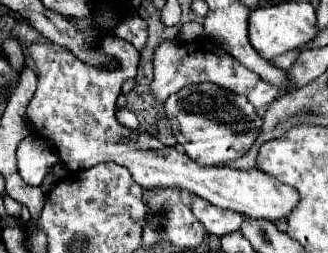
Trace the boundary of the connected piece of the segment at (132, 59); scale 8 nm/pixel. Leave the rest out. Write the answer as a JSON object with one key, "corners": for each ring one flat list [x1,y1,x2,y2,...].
{"corners":[[107,35,100,43,99,52,119,59,119,67,113,71,97,71,95,67,85,67,85,63,81,63,71,51,63,47,33,45,27,49,29,59,37,67,37,91,29,101,27,119,33,127,33,133,49,141,71,171,85,171,101,161,113,161,127,167,141,189,189,191,203,197,211,205,233,209,249,217,265,217,269,221,277,221,279,217,289,215,289,211,299,201,297,191,259,169,241,171,227,165,201,167,175,147,169,147,167,161,161,161,159,149,163,145,157,137,149,137,137,129,123,127,115,117,115,103,123,81,137,75,139,51,133,49,131,43]]}

